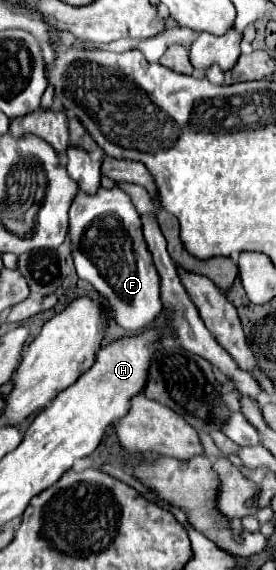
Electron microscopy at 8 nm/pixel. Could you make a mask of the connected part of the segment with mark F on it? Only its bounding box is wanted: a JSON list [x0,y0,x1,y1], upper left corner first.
[69,187,163,333]

